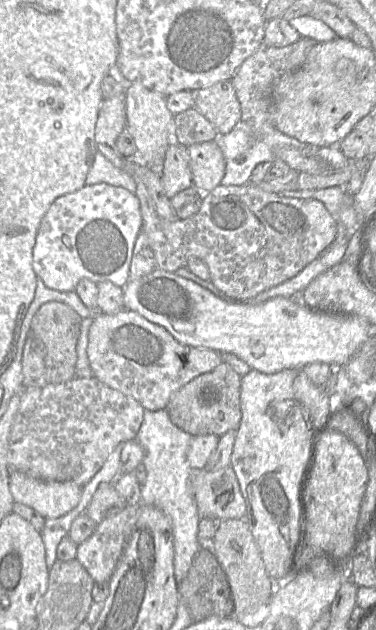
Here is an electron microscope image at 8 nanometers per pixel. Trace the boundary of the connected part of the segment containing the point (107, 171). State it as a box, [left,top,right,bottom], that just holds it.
[85,151,136,194]

